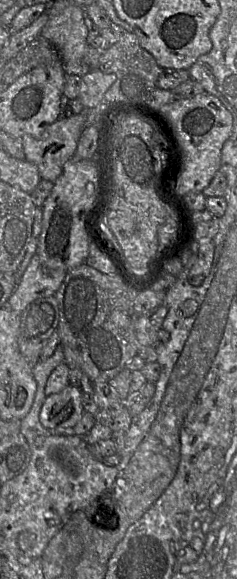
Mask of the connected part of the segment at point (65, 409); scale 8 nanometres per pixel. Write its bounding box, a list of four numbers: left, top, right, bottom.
[39,384,83,429]

